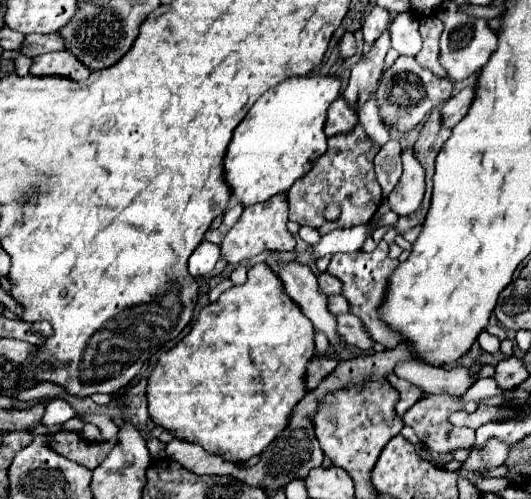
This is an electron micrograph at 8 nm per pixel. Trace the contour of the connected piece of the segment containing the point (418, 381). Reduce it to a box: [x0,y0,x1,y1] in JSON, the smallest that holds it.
[395,360,475,396]

